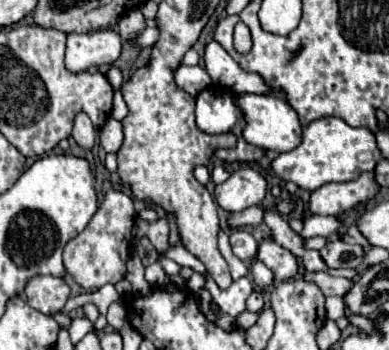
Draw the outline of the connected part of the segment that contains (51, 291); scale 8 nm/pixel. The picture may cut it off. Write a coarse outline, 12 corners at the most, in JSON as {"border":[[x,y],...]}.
{"border":[[32,277],[24,289],[40,313],[62,311],[70,287],[60,277]]}

